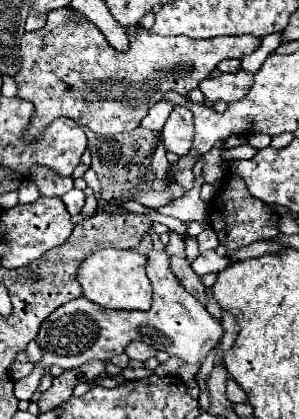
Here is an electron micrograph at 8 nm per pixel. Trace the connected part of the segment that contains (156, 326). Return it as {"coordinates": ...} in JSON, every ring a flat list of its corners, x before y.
{"coordinates":[[150,249,146,255,146,271,152,275,152,285,156,285,156,301,148,311,108,311,100,309,100,305,88,301,86,297,72,299,58,307,40,325,36,337,44,351,42,363,46,367,60,365,62,369,74,369,90,359,108,361,112,355,122,353,130,341,144,341,182,361,182,367,178,369,182,381,194,379,206,355,220,343,224,327,180,285,170,269,166,251]]}

